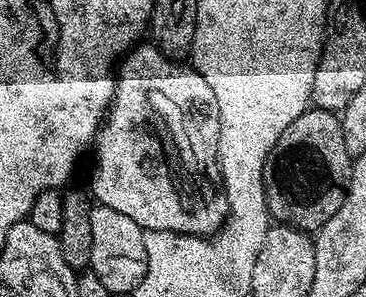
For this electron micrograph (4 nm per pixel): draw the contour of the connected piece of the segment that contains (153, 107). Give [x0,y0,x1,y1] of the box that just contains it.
[88,43,229,237]

